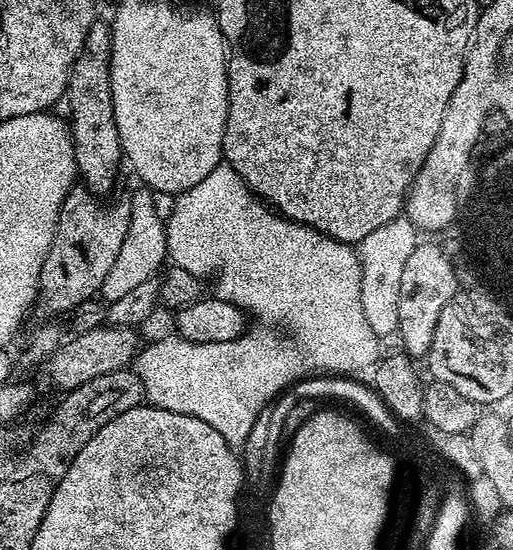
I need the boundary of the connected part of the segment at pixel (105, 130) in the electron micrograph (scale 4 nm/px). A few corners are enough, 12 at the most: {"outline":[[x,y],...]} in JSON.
{"outline":[[107,23],[68,72],[76,170],[108,194],[122,168]]}

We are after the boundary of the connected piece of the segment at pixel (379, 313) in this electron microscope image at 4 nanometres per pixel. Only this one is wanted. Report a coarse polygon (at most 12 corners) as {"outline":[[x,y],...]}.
{"outline":[[407,215],[358,245],[362,310],[381,338],[399,330],[402,270],[418,243]]}

